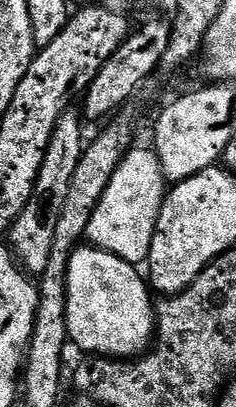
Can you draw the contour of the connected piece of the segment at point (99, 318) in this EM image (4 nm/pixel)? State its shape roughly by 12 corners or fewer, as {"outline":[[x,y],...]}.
{"outline":[[79,247],[66,272],[66,336],[133,359],[156,337],[135,266]]}

